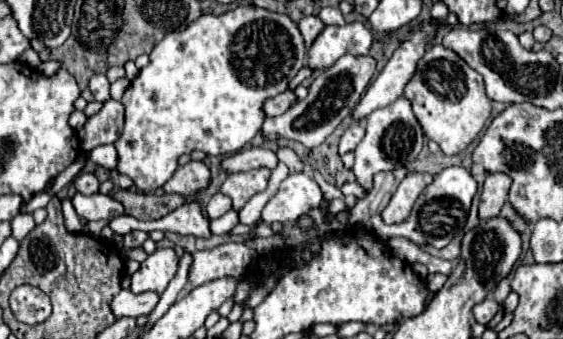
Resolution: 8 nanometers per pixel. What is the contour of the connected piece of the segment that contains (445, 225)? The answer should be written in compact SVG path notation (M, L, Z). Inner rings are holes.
M447 167L441 173L437 173L433 183L421 193L419 201L415 203L415 209L411 211L409 221L405 221L403 225L385 225L381 215L375 215L367 223L367 231L375 233L375 237L381 237L381 239L405 237L405 239L409 239L417 245L433 245L433 247L441 249L447 243L451 243L451 239L457 233L461 233L461 229L467 221L469 207L471 207L471 201L473 201L475 193L477 193L477 181L473 179L469 169Z

